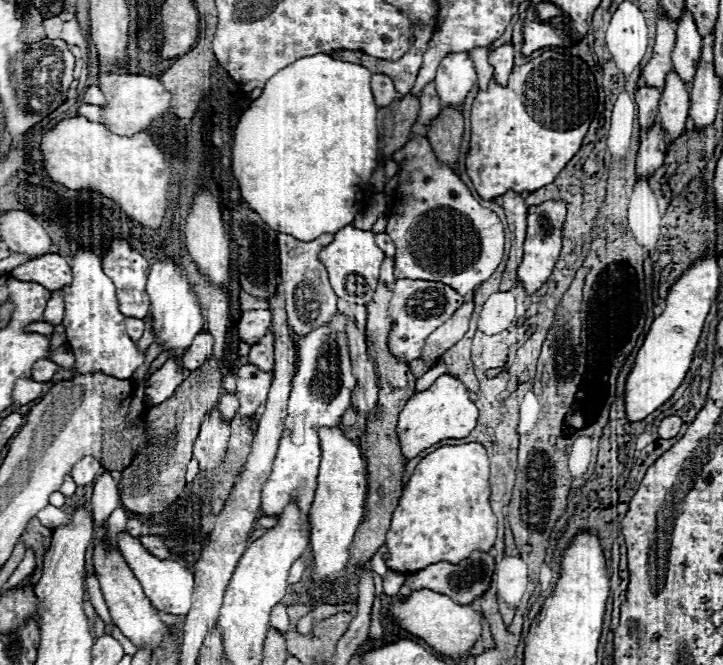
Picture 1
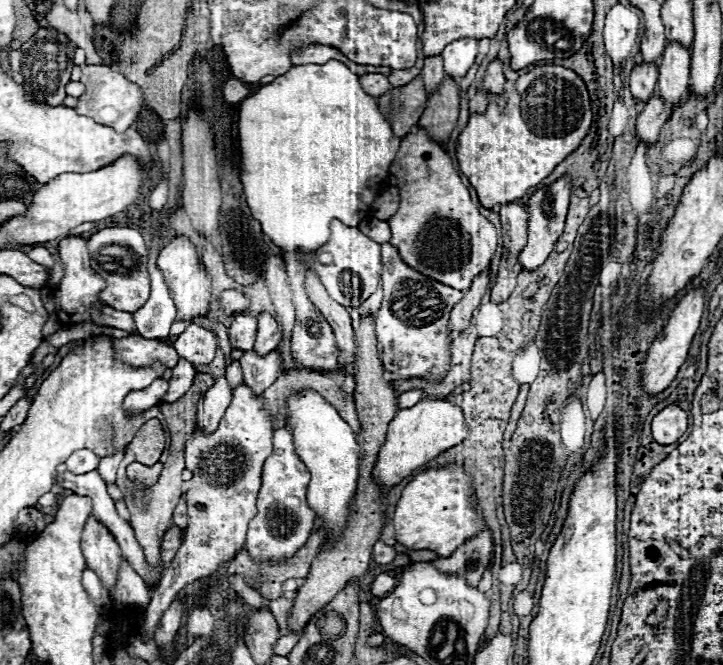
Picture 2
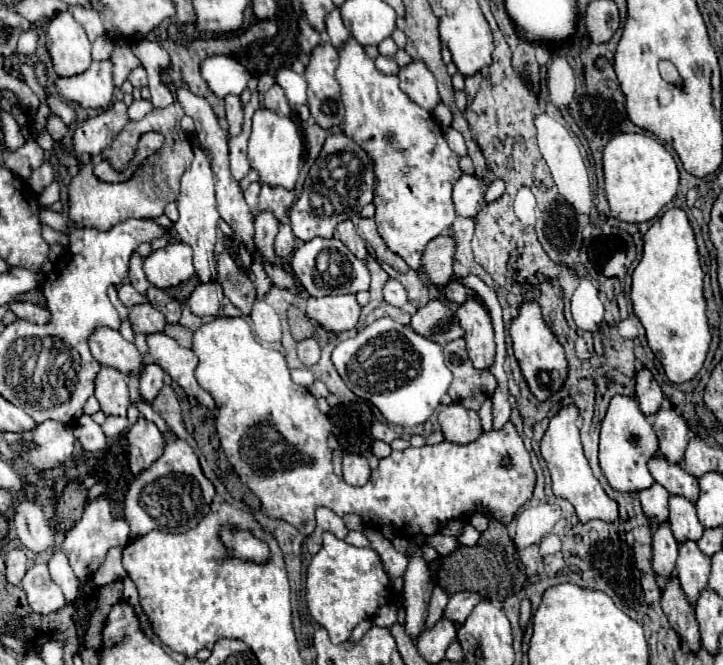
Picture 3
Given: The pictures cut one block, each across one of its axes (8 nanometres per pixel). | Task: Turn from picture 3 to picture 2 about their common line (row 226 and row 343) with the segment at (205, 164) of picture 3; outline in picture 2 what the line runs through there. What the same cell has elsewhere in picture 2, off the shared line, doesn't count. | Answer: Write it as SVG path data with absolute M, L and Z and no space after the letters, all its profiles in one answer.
M190 324L174 342L174 348L178 350L180 358L188 360L190 364L198 366L198 364L208 364L214 358L214 352L218 348L216 336L198 326L198 324Z

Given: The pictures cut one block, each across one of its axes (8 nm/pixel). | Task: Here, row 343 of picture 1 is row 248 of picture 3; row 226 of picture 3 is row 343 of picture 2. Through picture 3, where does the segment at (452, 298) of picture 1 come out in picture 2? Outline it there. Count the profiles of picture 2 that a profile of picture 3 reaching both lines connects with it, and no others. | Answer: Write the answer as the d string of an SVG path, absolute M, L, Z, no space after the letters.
M382 244L382 286L384 300L376 316L378 352L384 368L398 378L430 376L438 380L448 370L448 316L464 298L464 292L448 288L412 268L408 268L392 244Z

